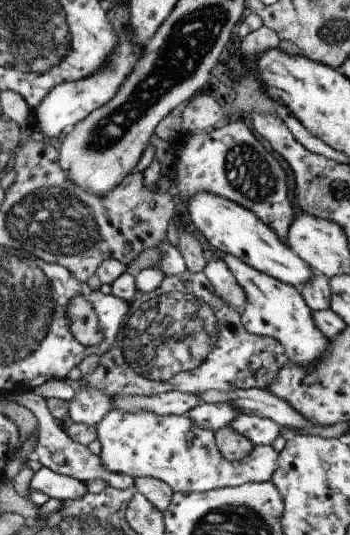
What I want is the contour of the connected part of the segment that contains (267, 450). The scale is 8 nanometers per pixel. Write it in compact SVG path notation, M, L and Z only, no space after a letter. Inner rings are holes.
M112 408L98 424L95 425L97 440L100 443L100 462L112 472L126 474L130 478L151 477L164 482L173 493L204 493L221 487L236 487L245 483L262 483L270 481L276 471L277 453L270 445L254 445L242 460L225 460L216 449L215 439L210 430L198 428L188 420L188 416L158 416L152 412L124 412Z

